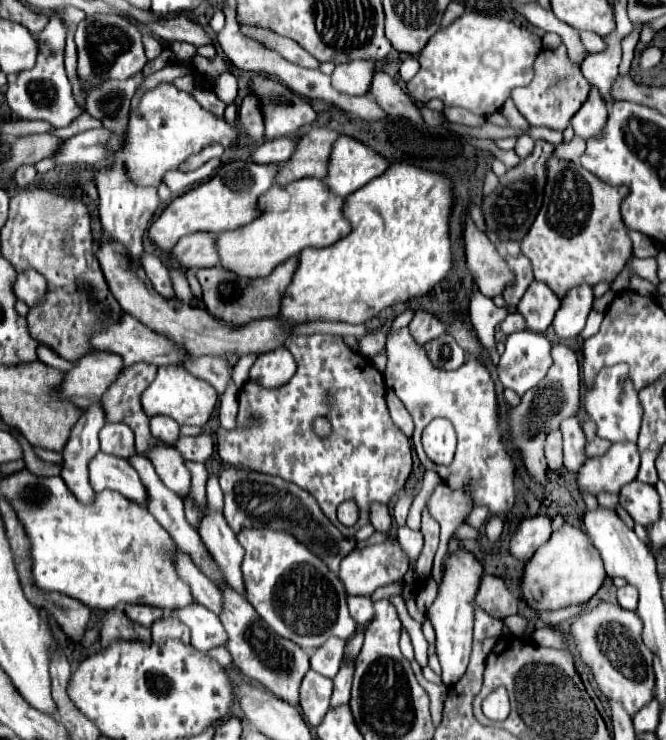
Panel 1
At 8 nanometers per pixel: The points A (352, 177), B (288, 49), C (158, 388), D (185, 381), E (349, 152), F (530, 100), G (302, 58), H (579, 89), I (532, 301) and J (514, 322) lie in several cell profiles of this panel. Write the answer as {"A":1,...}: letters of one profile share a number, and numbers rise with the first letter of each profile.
{"A":1,"B":2,"C":3,"D":3,"E":1,"F":4,"G":2,"H":4,"I":5,"J":6}

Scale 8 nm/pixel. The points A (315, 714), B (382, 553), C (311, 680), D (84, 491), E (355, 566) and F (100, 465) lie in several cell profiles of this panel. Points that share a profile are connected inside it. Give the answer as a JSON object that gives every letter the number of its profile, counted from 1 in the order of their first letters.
{"A":1,"B":2,"C":1,"D":3,"E":2,"F":4}

